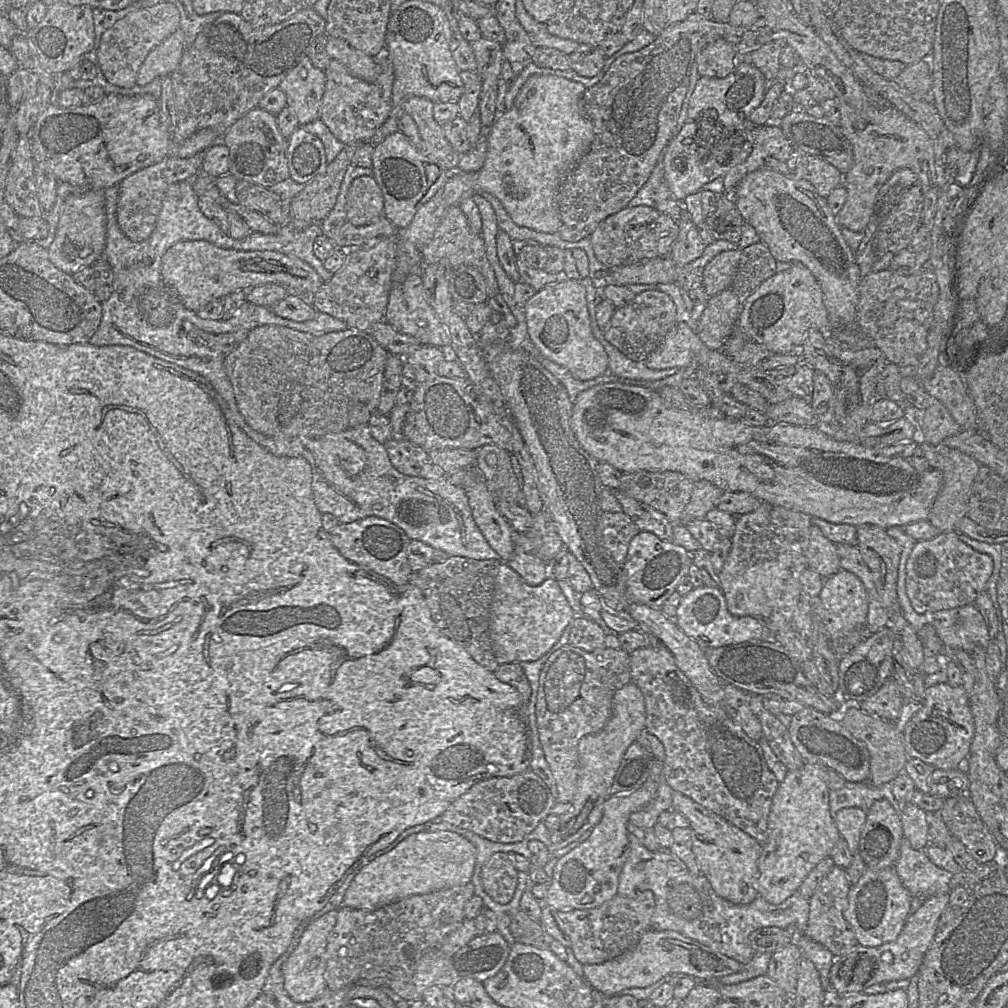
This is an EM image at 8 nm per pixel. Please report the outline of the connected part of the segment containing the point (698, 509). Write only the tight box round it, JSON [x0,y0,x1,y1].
[681,480,724,523]

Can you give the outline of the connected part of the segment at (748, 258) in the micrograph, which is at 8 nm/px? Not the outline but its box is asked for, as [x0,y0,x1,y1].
[729,242,776,307]

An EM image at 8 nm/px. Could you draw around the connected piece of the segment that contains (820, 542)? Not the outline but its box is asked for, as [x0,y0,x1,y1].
[806,524,841,579]

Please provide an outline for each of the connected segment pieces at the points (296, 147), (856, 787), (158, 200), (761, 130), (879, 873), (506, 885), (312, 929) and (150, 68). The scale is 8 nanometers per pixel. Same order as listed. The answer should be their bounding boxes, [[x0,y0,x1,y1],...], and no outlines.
[[287,127,328,184],[829,781,899,816],[117,152,204,242],[723,126,793,193],[845,867,913,947],[481,853,517,904],[282,910,337,1002],[136,28,184,86]]

